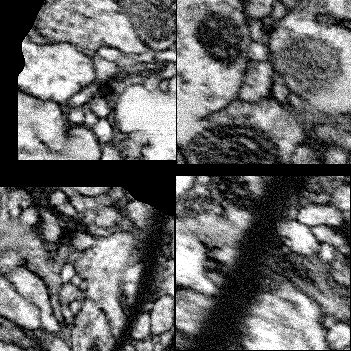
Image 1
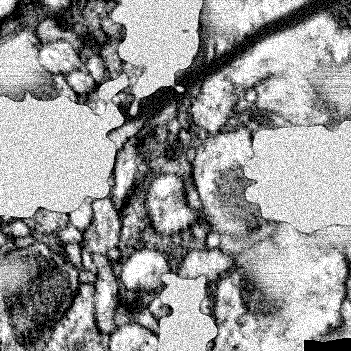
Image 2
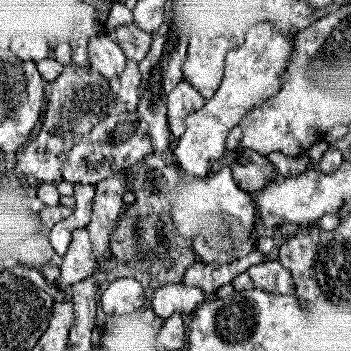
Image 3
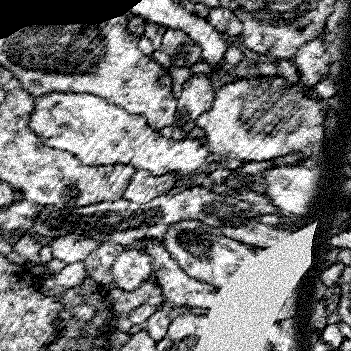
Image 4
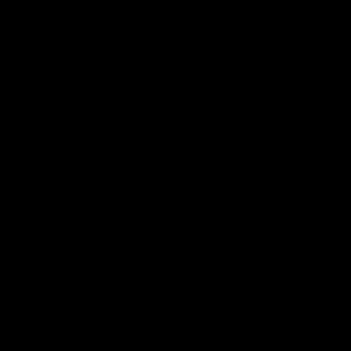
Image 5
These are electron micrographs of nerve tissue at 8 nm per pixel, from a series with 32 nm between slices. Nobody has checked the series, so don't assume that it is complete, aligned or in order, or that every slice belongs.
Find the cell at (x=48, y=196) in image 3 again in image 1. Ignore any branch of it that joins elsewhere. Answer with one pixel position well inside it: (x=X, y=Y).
(x=67, y=293)

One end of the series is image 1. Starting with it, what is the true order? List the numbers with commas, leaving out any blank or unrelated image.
1, 4, 2, 3

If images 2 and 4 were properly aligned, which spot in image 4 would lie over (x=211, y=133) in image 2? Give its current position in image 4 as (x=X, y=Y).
(x=209, y=150)

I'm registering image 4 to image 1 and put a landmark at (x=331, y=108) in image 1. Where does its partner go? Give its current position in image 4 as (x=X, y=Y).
(x=233, y=82)

